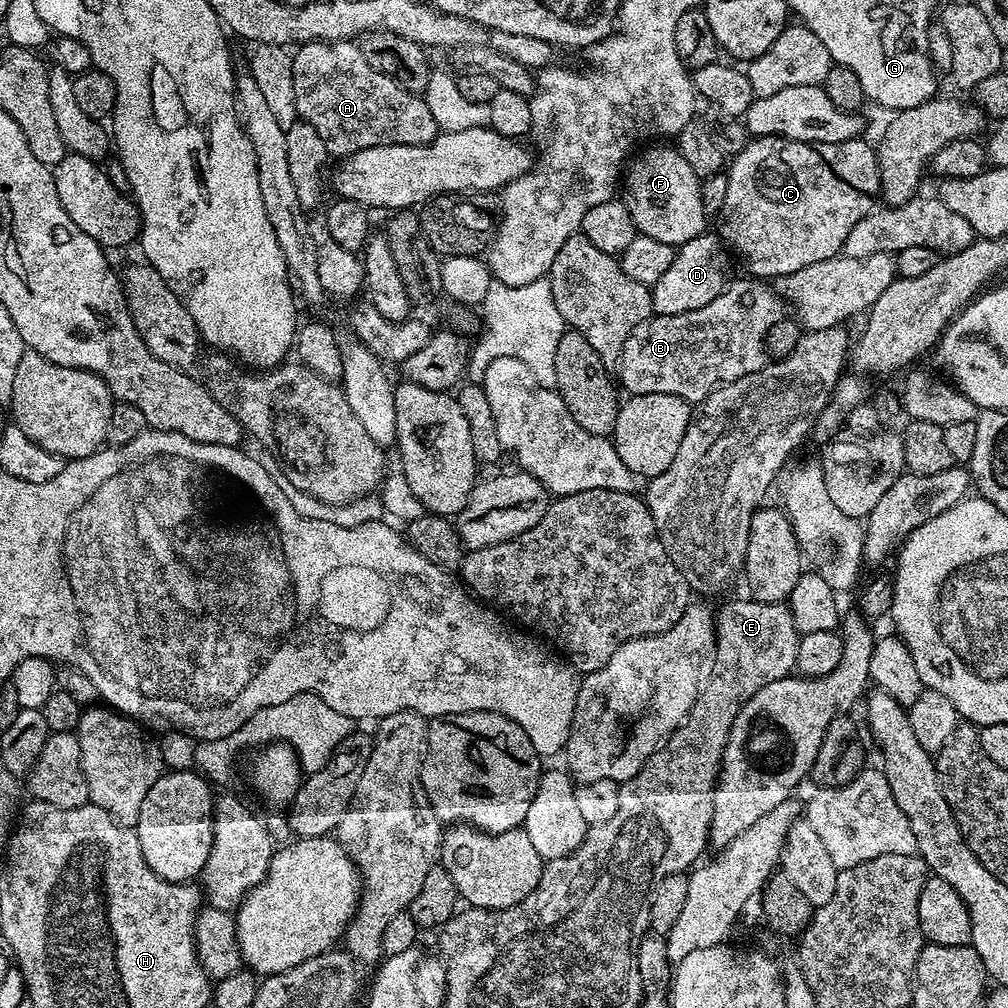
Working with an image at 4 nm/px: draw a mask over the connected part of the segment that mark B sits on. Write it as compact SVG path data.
M747 278L748 280L733 279L727 285L724 292L718 294L712 302L707 302L706 306L701 306L696 310L690 310L688 313L670 314L669 316L653 315L645 324L640 324L630 334L630 338L626 338L624 349L618 361L618 369L620 368L620 380L618 376L618 384L621 389L625 388L625 393L637 396L638 394L674 394L678 398L688 401L689 404L696 406L709 396L715 388L721 388L723 384L734 382L738 378L742 378L746 374L754 374L758 369L763 368L766 363L766 353L764 350L764 339L770 330L770 326L774 326L774 322L785 319L786 304L783 299L771 287L768 288L767 283L761 282L756 278Z

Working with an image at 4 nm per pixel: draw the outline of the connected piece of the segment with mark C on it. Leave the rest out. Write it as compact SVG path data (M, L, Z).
M757 136L749 139L737 156L731 157L726 175L728 189L718 213L718 235L736 256L740 255L741 262L756 278L789 276L794 270L802 270L802 266L841 255L850 230L877 207L882 192L876 149L864 138L837 144L810 144L807 140L785 140L782 136Z

